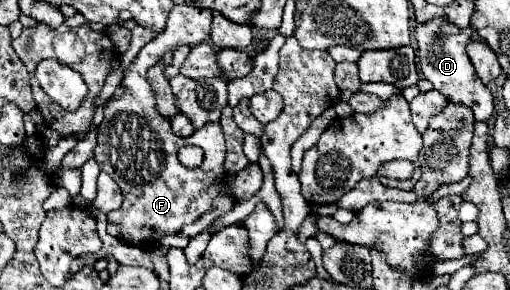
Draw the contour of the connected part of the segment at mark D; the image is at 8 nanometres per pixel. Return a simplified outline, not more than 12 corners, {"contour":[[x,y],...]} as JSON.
{"contour":[[448,17],[418,23],[418,65],[448,101],[476,121],[492,93],[466,53],[474,29]]}

